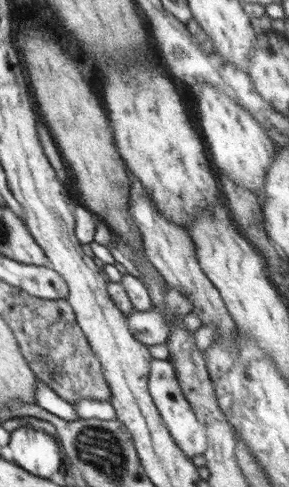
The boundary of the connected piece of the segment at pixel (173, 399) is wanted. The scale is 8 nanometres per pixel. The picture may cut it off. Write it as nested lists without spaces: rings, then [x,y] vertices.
[[[151,357],[148,390],[152,395],[156,408],[161,414],[163,423],[166,425],[168,432],[173,436],[178,448],[181,448],[182,452],[189,459],[204,454],[207,449],[206,429],[200,424],[192,407],[183,395],[174,366],[172,366],[170,361]]]

